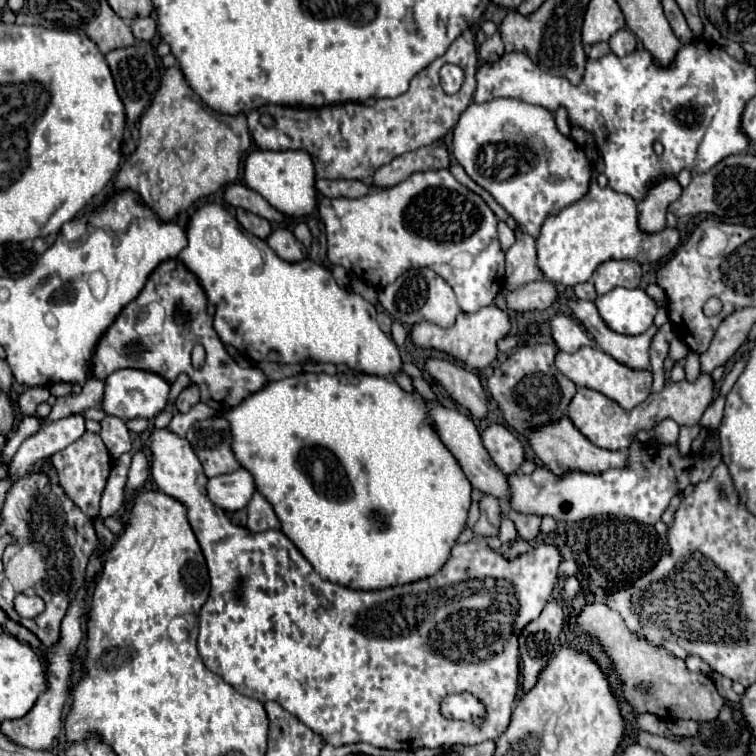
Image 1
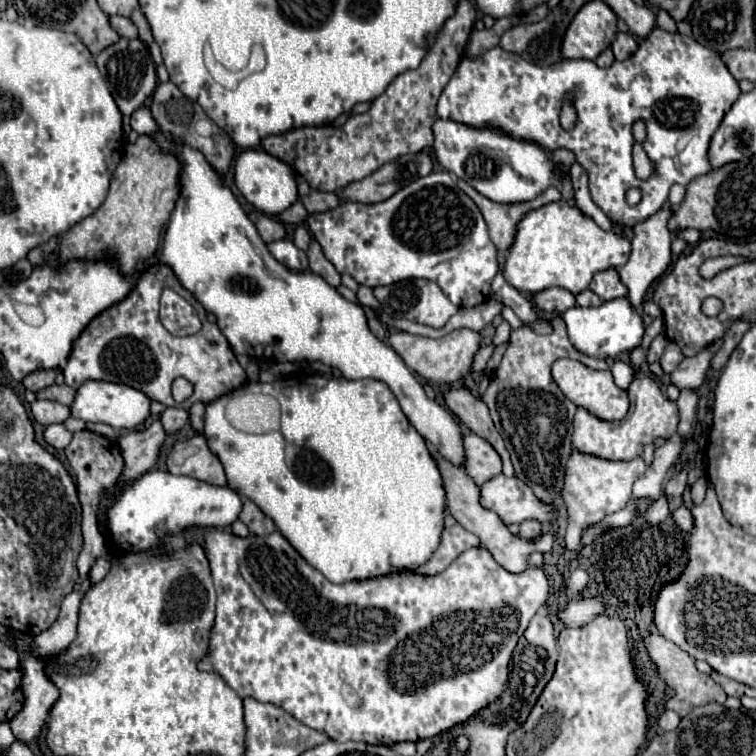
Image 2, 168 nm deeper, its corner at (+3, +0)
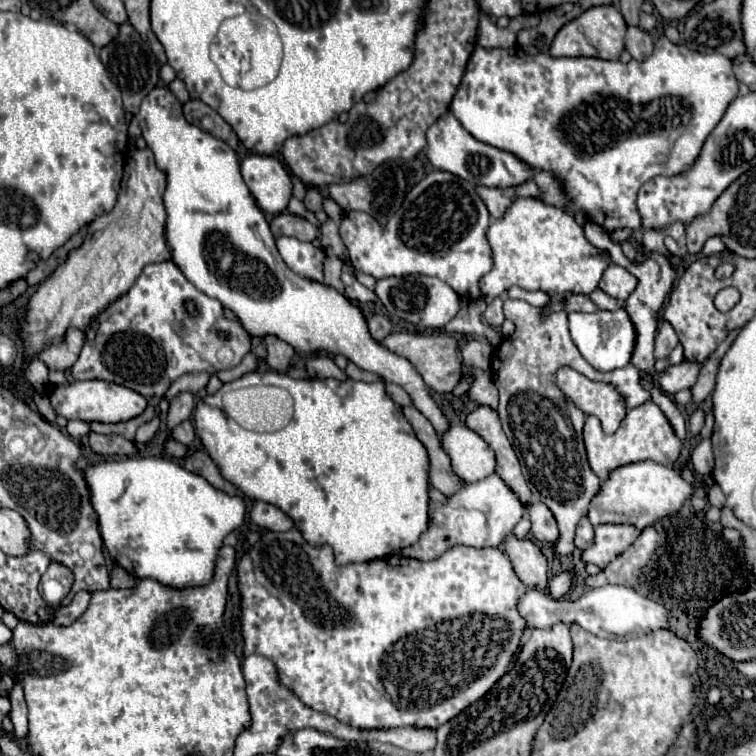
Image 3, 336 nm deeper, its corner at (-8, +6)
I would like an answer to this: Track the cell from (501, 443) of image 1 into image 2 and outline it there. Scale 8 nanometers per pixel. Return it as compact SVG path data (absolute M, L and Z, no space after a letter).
M463 425L463 445L465 445L465 471L467 475L477 483L483 485L485 481L497 477L503 469L501 455L485 441L483 437L477 437Z

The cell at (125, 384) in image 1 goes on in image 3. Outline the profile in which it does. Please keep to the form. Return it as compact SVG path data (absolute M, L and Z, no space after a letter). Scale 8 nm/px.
M68 381L66 385L54 385L48 389L48 399L56 415L64 415L66 419L80 419L86 423L128 421L128 419L138 417L146 409L146 403L148 403L140 393L128 387L120 387L116 383L104 383L104 381Z

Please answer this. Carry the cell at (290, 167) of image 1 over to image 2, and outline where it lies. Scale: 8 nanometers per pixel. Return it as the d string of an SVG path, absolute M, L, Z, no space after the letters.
M245 149L235 161L235 185L245 195L249 203L253 203L259 211L267 215L279 215L289 209L297 197L297 173L285 165L285 161L277 161L277 157L269 157L263 149Z

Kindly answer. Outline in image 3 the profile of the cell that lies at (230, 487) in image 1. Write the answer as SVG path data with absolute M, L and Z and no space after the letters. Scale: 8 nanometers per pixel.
M128 457L122 461L102 461L82 469L90 489L92 507L98 517L100 535L112 561L136 579L156 579L166 587L202 587L214 577L222 539L244 523L242 497L216 491L204 477L192 475L178 461L168 457Z

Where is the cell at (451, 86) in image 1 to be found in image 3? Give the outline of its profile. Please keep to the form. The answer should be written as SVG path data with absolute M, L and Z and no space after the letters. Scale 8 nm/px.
M660 37L654 45L654 53L646 59L646 61L636 61L632 59L630 63L620 63L620 61L602 61L602 59L584 59L584 57L578 57L578 59L570 59L570 57L550 57L550 55L528 55L524 51L520 51L518 47L512 47L512 49L484 49L480 45L476 45L470 61L468 61L468 67L466 67L466 73L464 73L464 79L452 99L452 105L450 105L450 111L454 113L454 117L462 123L462 127L478 141L482 143L488 143L496 149L502 149L502 151L508 151L512 155L516 155L522 163L526 163L532 171L548 171L552 173L560 183L562 183L562 189L568 197L566 205L562 207L568 215L576 217L578 213L584 215L586 219L598 223L604 231L612 233L616 229L622 229L622 227L630 227L630 229L638 229L642 225L642 219L638 215L638 209L636 209L636 193L638 189L652 177L656 175L678 175L682 173L684 169L688 169L696 155L700 153L700 147L704 143L704 139L710 135L712 127L716 127L716 123L722 119L728 103L732 99L736 99L738 95L738 81L732 73L732 61L720 53L712 53L712 55L700 55L692 49L688 49L686 45L674 45L668 41L668 37Z

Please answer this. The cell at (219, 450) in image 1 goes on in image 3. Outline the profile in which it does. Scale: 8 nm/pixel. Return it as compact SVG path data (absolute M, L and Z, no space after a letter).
M194 451L194 453L190 453L190 455L186 457L186 461L184 461L184 467L186 467L188 471L192 471L192 473L200 473L200 475L202 475L204 479L208 479L208 483L212 483L212 487L216 487L218 491L224 491L224 493L228 493L228 495L238 495L238 489L220 475L216 463L214 463L204 451Z

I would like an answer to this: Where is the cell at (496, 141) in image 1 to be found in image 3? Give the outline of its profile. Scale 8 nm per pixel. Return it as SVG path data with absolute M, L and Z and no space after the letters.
M448 111L444 113L428 131L426 131L426 157L434 169L448 171L472 185L486 185L486 187L510 187L516 183L524 183L532 169L516 159L514 155L500 151L492 145L476 141L462 125L460 121Z

